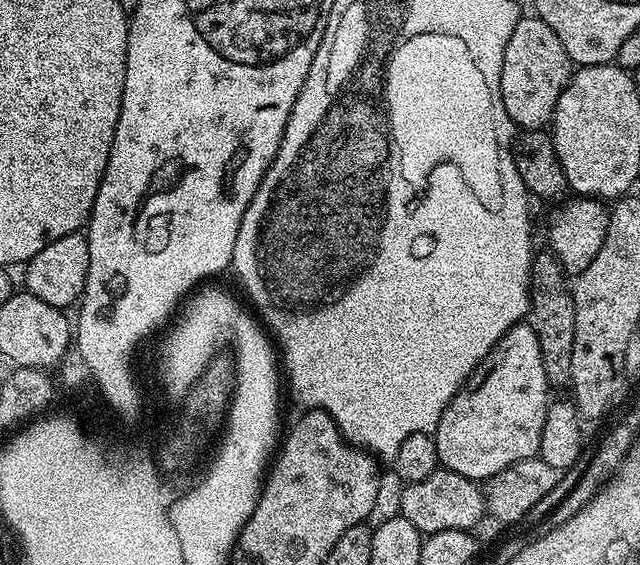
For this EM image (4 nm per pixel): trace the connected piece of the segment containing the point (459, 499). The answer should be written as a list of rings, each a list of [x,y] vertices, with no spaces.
[[[440,468],[425,480],[404,485],[400,510],[400,515],[424,535],[449,530],[473,530],[485,516],[486,499],[474,479]]]

